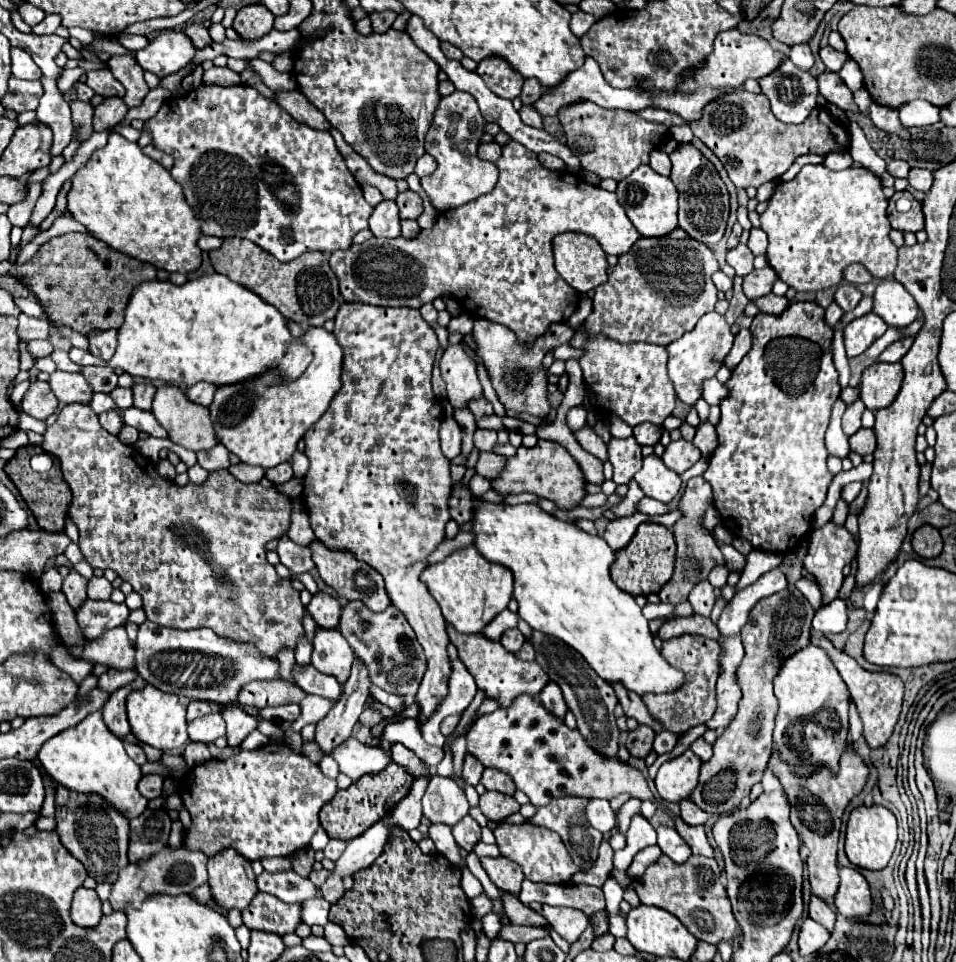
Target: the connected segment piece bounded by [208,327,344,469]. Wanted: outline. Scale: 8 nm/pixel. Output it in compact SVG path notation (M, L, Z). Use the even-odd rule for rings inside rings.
M312 327L300 341L314 353L314 359L296 383L284 383L284 387L280 387L272 375L264 375L264 379L252 379L252 383L218 387L214 401L208 407L218 443L246 465L272 469L290 461L298 441L310 425L324 415L334 393L340 389L344 355L336 337L324 327Z

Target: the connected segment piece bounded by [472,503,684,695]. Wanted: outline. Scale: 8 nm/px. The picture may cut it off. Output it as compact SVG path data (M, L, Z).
M478 503L474 509L472 531L476 535L476 549L488 561L500 563L514 571L514 597L518 601L518 615L532 629L554 635L576 649L606 683L622 683L628 691L638 695L674 693L684 685L684 673L670 667L660 649L654 645L648 619L642 615L642 609L634 597L626 591L620 591L610 579L614 551L608 547L608 543L604 543L602 537L588 535L570 521L558 521L534 503L514 507Z

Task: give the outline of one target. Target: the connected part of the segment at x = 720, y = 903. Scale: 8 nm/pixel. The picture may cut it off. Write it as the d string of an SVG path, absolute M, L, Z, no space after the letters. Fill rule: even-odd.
M662 855L656 863L652 863L642 877L630 879L626 873L618 869L612 871L612 877L620 887L632 887L642 905L660 907L676 915L682 925L698 939L710 945L718 945L720 941L730 941L740 935L738 923L730 909L730 899L726 895L724 885L720 883L720 869L714 859L704 859L702 855L692 855L686 863L672 863L666 855Z

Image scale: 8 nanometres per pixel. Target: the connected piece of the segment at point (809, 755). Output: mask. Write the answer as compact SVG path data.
M808 645L808 649L798 651L792 659L784 661L774 687L774 695L778 697L774 745L780 751L780 759L802 779L808 779L820 767L826 767L836 775L840 757L848 747L850 693L832 659L822 647Z

